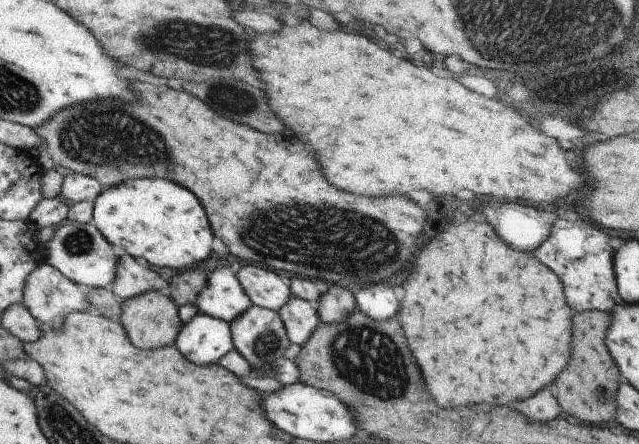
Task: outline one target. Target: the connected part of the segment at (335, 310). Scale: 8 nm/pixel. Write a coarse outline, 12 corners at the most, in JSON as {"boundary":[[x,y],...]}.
{"boundary":[[334,286],[316,306],[323,323],[340,324],[356,312],[350,290]]}

